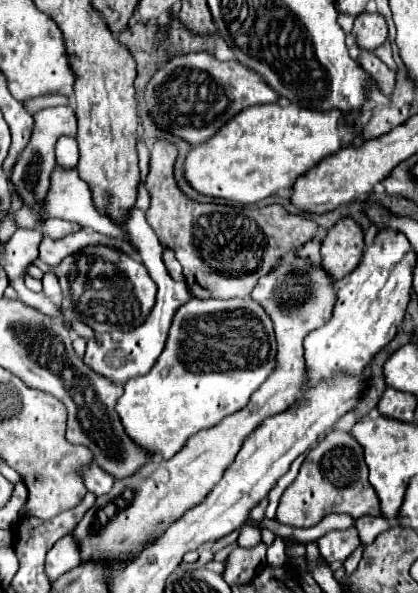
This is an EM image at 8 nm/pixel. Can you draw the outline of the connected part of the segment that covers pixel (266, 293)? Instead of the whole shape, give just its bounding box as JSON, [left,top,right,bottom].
[74,255,336,561]

